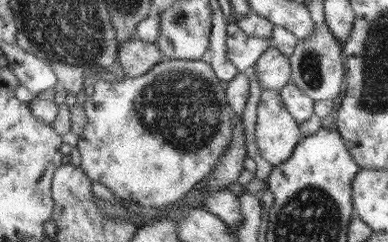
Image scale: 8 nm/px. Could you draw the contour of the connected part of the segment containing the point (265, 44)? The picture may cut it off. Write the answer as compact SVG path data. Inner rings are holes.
M229 23L226 28L226 55L238 73L251 70L257 59L271 46L270 38L257 38L242 34L236 24Z

